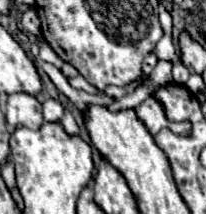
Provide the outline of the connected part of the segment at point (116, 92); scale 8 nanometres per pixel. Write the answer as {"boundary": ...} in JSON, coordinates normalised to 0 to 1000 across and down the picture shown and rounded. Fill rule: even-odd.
{"boundary":[[[660,379],[612,407],[529,402],[505,421],[505,435],[524,453],[583,463],[592,449],[641,435],[680,393],[680,383]]]}

